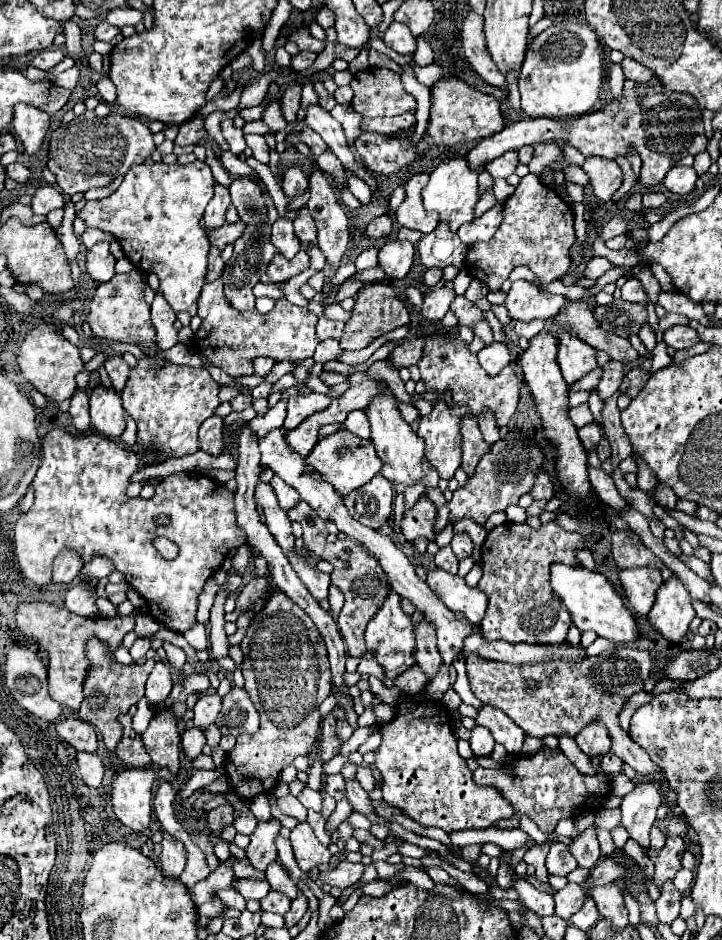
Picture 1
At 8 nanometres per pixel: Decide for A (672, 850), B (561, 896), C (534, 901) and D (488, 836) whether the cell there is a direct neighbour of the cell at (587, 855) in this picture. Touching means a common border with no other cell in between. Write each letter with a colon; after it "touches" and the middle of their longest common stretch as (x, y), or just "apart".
A: apart
B: apart
C: apart
D: apart

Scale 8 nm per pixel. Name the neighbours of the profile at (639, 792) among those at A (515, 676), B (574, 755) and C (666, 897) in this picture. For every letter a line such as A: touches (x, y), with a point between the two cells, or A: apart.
A: touches (658, 788)
B: apart
C: apart

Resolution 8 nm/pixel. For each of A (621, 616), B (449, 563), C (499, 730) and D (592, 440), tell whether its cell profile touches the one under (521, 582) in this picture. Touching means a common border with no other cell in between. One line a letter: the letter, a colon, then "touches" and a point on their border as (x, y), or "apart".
A: touches (554, 589)
B: apart
C: apart
D: apart

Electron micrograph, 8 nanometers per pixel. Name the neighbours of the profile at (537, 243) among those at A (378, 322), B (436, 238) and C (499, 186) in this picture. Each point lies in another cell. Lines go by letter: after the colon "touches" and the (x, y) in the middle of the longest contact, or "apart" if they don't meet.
A: apart
B: touches (465, 256)
C: touches (509, 196)

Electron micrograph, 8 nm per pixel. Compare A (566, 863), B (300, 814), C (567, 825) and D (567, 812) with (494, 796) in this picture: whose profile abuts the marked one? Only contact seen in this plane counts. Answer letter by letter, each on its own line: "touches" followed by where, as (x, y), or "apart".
A: apart
B: apart
C: apart
D: touches (500, 794)

